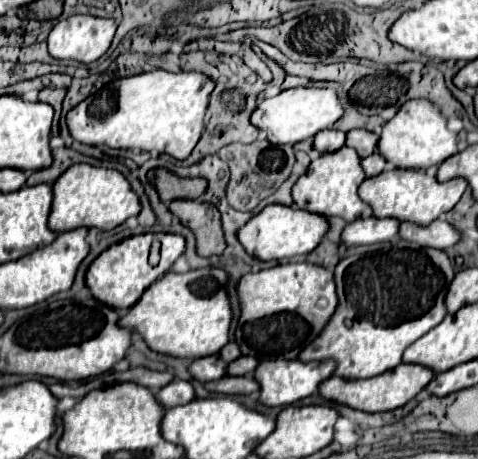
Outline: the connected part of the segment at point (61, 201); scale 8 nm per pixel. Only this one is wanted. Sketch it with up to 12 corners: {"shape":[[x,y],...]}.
{"shape":[[73,164],[49,230],[113,230],[141,210],[117,170]]}

